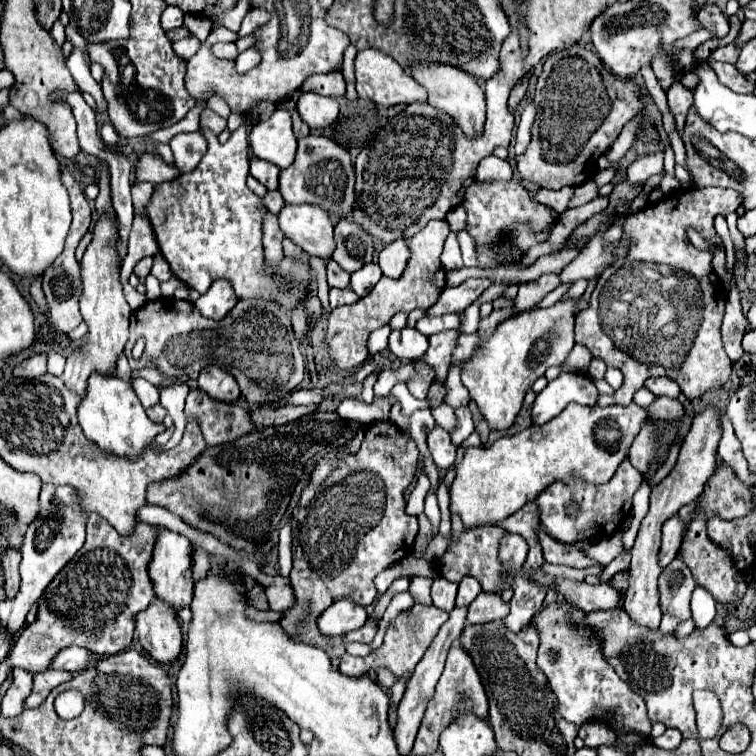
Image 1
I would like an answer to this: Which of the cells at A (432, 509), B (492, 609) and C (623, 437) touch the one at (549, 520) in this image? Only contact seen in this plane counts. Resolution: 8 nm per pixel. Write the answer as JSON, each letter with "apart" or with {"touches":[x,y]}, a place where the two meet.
{"A":"apart","B":"apart","C":{"touches":[581,477]}}

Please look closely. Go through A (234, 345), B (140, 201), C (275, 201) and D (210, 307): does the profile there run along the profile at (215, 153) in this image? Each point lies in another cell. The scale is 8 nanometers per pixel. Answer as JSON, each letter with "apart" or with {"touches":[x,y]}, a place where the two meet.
{"A":{"touches":[258,297]},"B":{"touches":[149,200]},"C":{"touches":[263,204]},"D":{"touches":[225,279]}}

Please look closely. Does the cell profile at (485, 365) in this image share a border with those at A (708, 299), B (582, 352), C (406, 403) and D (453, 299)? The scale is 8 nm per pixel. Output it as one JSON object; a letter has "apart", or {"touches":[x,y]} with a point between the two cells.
{"A":{"touches":[574,328]},"B":{"touches":[568,353]},"C":"apart","D":"apart"}

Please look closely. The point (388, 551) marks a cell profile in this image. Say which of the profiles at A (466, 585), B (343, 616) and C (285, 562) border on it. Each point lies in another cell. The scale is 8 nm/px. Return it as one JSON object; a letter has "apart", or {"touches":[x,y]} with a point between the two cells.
{"A":"apart","B":{"touches":[328,607]},"C":{"touches":[291,547]}}

